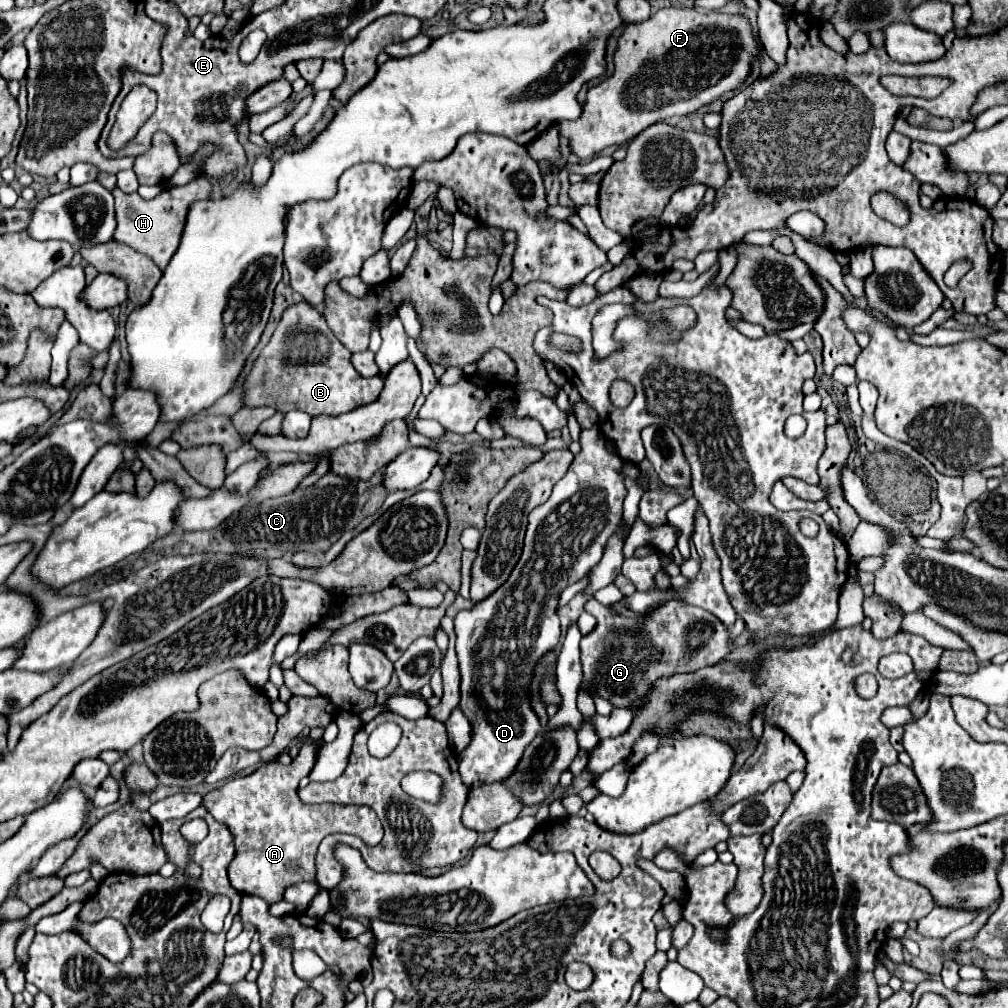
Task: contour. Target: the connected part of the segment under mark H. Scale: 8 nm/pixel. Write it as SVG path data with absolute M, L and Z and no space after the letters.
M198 177L184 187L168 187L164 193L150 201L142 199L138 193L122 193L118 187L112 189L112 195L116 199L116 231L112 239L126 243L142 255L148 255L160 269L164 269L178 249L188 207L194 201L210 199L210 183L204 177Z

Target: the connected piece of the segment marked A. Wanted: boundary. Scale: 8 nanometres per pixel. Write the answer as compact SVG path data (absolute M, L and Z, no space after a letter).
M320 743L304 745L290 765L270 761L248 777L232 779L204 795L202 805L216 821L228 825L236 843L236 857L228 867L232 887L246 895L258 895L268 903L278 903L284 889L298 881L314 881L314 855L320 841L332 833L350 833L366 845L382 841L382 823L370 807L364 805L304 805L298 797L298 781L306 777L318 755Z

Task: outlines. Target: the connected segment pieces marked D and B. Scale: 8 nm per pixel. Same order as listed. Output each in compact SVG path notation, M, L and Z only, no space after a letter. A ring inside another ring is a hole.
M598 427L596 429L584 429L582 435L580 435L580 445L582 445L582 451L578 455L574 455L574 461L572 465L568 467L568 473L554 485L554 491L550 495L550 499L546 503L542 503L540 507L536 507L530 515L528 515L528 531L526 531L526 539L524 539L524 551L522 551L522 557L518 561L518 565L514 567L512 575L508 577L508 581L496 591L492 593L488 599L476 603L470 611L460 611L454 619L454 625L456 625L456 653L458 653L458 661L460 661L460 669L462 669L462 699L460 699L460 707L462 711L468 715L468 719L472 721L474 725L474 735L472 735L472 741L468 745L468 751L460 755L460 763L458 763L458 771L460 771L460 777L462 781L472 789L472 787L480 787L484 783L496 783L496 781L504 781L508 779L508 775L512 775L512 771L516 769L516 763L520 763L520 755L524 753L524 747L528 747L528 743L532 743L532 739L540 733L540 723L538 723L538 717L534 715L534 711L530 709L530 703L528 703L528 683L530 683L530 673L532 673L532 667L534 663L546 653L550 651L558 641L560 641L560 619L556 615L556 601L558 601L558 595L572 583L576 583L578 579L582 579L604 555L604 547L606 547L606 541L610 537L610 533L618 527L620 519L622 519L622 501L624 501L627 495L627 489L624 485L624 479L622 475L618 473L618 469L622 467L622 459L616 457L616 455L610 455L604 447L606 439L604 435L598 433Z
M298 303L284 311L270 343L246 375L244 407L272 407L282 413L298 409L312 417L342 415L376 401L382 387L384 377L362 377L350 363L350 351L340 345L324 317L308 303Z

